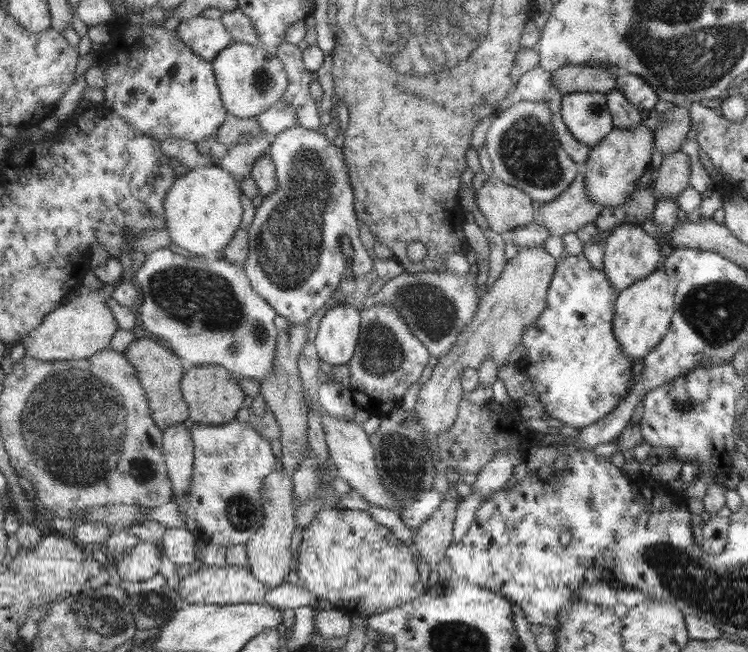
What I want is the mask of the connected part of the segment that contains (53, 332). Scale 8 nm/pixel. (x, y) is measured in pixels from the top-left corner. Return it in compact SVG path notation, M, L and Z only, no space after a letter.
M105 284L100 291L81 290L67 304L49 313L32 333L21 340L25 354L42 361L68 361L91 358L95 353L111 348L115 332L120 328L108 305L108 298L115 288Z

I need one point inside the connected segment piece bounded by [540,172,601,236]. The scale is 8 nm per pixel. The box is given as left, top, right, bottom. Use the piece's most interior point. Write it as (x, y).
(569, 212)

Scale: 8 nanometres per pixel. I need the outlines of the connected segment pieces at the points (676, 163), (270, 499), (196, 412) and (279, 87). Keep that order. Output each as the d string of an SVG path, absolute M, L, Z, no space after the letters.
M679 151L662 155L659 167L653 171L651 194L655 200L669 198L675 202L677 194L685 190L690 177L688 156Z
M277 470L271 473L264 481L264 509L266 517L264 525L257 531L254 538L248 543L249 569L253 575L261 580L265 586L274 589L287 582L293 566L291 558L291 538L297 526L295 519L296 507L293 507L294 481L291 475Z
M221 365L193 366L184 374L182 386L184 397L190 408L190 418L194 423L222 425L233 422L237 412L245 407L246 396L239 386L239 376Z
M234 41L213 60L213 69L225 108L232 116L243 120L258 118L269 107L283 101L290 84L284 63L265 46Z

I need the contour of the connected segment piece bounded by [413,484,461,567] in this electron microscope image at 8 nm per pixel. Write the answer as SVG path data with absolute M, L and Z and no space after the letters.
M451 484L451 490L448 493L443 494L442 505L439 506L437 512L435 512L435 514L433 514L433 516L429 520L426 520L416 531L415 538L413 538L413 544L415 544L415 549L419 552L419 556L421 557L421 565L427 564L429 567L437 567L438 563L441 562L441 560L443 560L443 558L447 556L447 550L449 550L449 548L453 546L453 541L455 540L455 538L453 538L453 524L455 524L455 512L457 512L457 506L459 506L460 500L461 497L459 496L459 494L457 494L457 490L452 489Z

